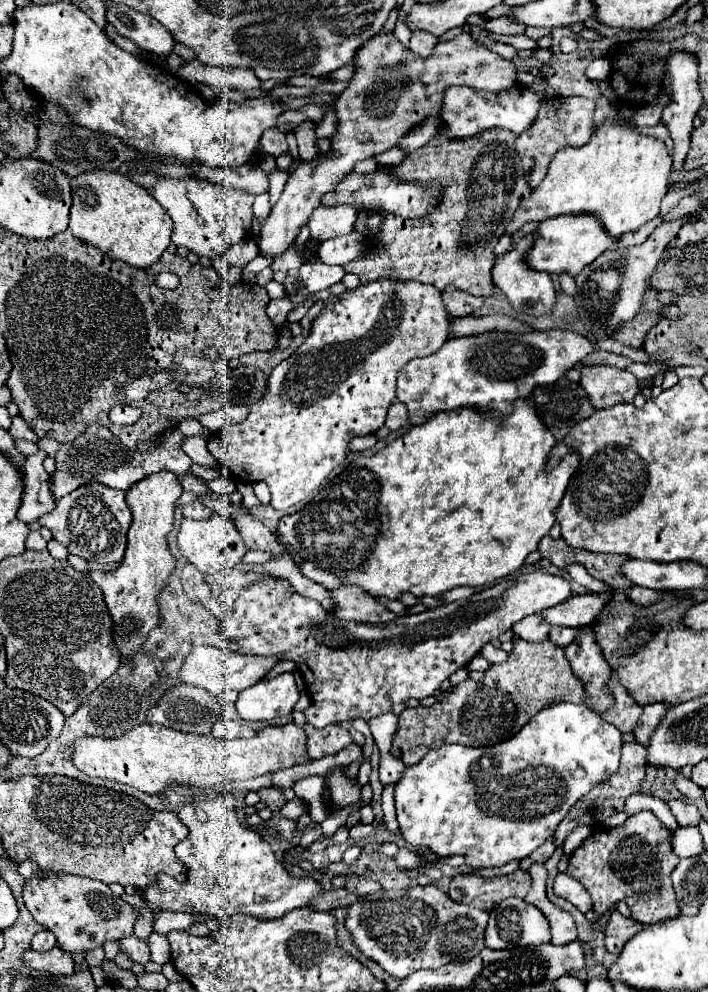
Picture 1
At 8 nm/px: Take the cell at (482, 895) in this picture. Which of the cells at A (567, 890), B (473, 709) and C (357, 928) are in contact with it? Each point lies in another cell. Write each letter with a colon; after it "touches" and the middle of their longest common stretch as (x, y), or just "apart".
A: apart
B: apart
C: touches (466, 904)

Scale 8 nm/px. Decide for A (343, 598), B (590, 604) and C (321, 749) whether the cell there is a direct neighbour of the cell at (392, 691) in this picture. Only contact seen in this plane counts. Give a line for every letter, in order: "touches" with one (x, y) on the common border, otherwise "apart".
A: touches (360, 621)
B: touches (556, 604)
C: touches (322, 727)

